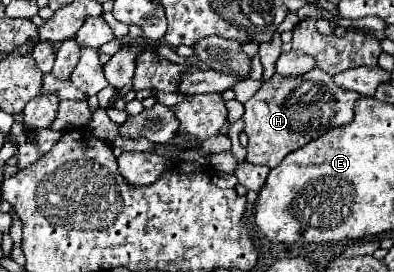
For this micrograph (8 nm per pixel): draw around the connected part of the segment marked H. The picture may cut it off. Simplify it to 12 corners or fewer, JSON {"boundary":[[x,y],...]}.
{"boundary":[[321,69],[273,75],[245,103],[247,161],[353,119],[359,95]]}

